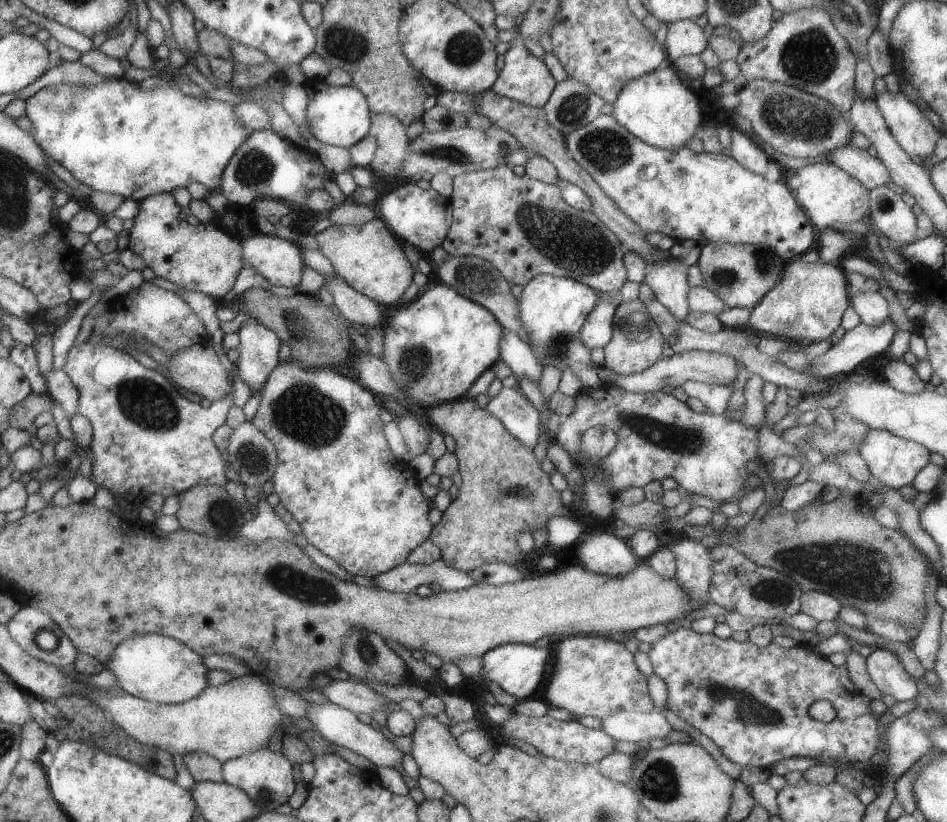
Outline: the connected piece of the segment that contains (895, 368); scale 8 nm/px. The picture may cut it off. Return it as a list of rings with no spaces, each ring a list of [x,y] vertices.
[[[900,359],[887,361],[883,366],[883,377],[885,382],[902,393],[914,395],[924,390],[925,383],[919,379],[915,368]]]

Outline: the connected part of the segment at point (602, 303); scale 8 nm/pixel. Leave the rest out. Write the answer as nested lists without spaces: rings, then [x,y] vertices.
[[[598,298],[579,331],[579,340],[585,348],[603,348],[613,332],[612,316],[615,304]]]

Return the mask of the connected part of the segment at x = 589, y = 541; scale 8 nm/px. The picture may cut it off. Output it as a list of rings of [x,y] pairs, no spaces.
[[[594,529],[582,537],[572,550],[574,562],[606,577],[627,574],[638,562],[627,540]]]

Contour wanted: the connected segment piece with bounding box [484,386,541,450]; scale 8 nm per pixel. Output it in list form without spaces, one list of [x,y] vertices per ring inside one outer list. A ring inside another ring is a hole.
[[[501,387],[497,396],[490,398],[484,409],[487,414],[497,418],[503,428],[523,446],[532,450],[538,443],[541,433],[540,414],[519,387]]]

